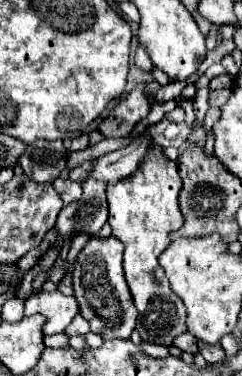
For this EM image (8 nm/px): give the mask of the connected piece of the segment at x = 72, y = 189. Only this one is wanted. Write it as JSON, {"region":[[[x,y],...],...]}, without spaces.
{"region":[[[57,178],[53,182],[53,188],[57,190],[57,194],[61,196],[63,204],[69,204],[69,202],[75,202],[81,198],[81,182],[75,182],[75,180],[69,180],[69,178]]]}

